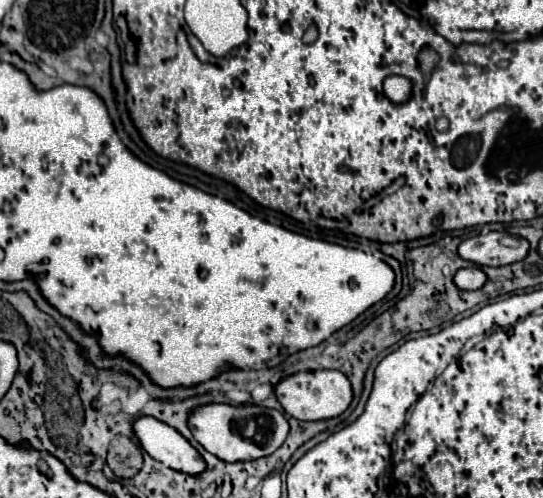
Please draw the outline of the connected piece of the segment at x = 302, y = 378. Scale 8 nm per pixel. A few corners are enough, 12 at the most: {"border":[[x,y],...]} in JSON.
{"border":[[339,370],[277,384],[285,412],[303,422],[341,416],[353,400]]}

